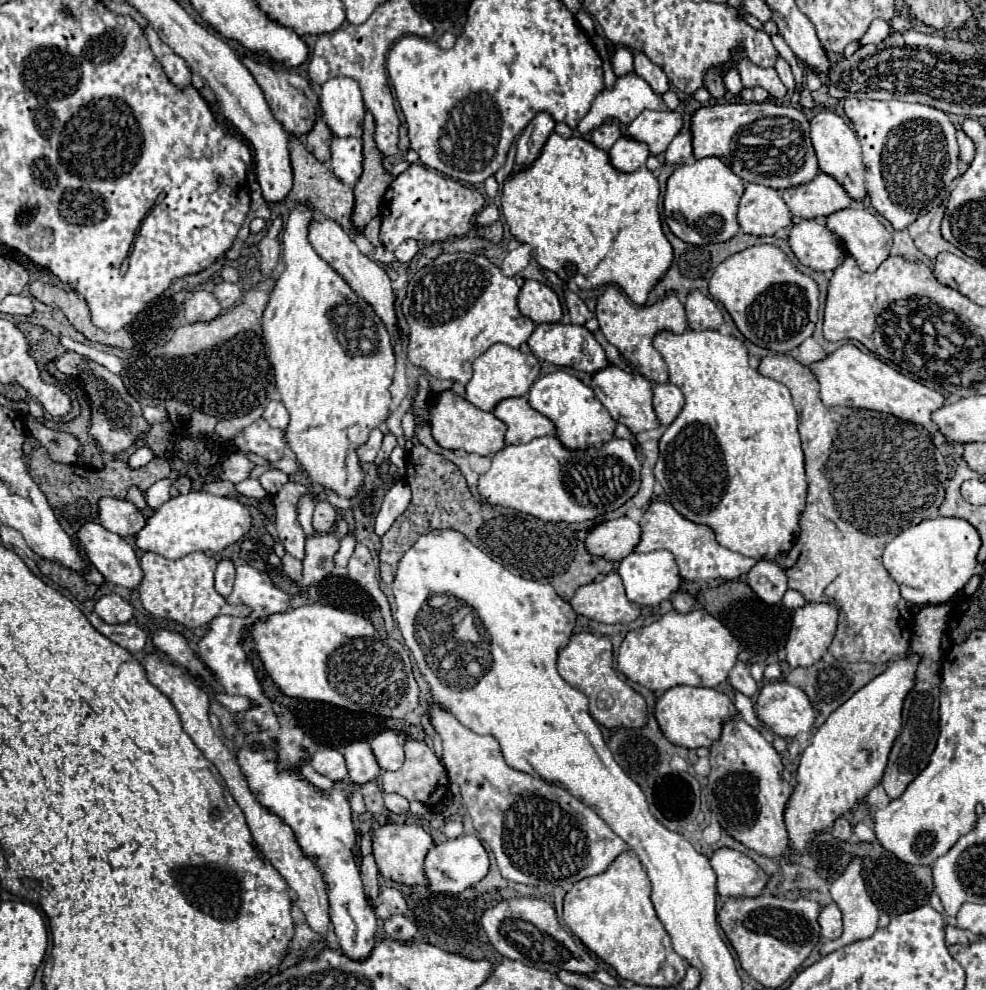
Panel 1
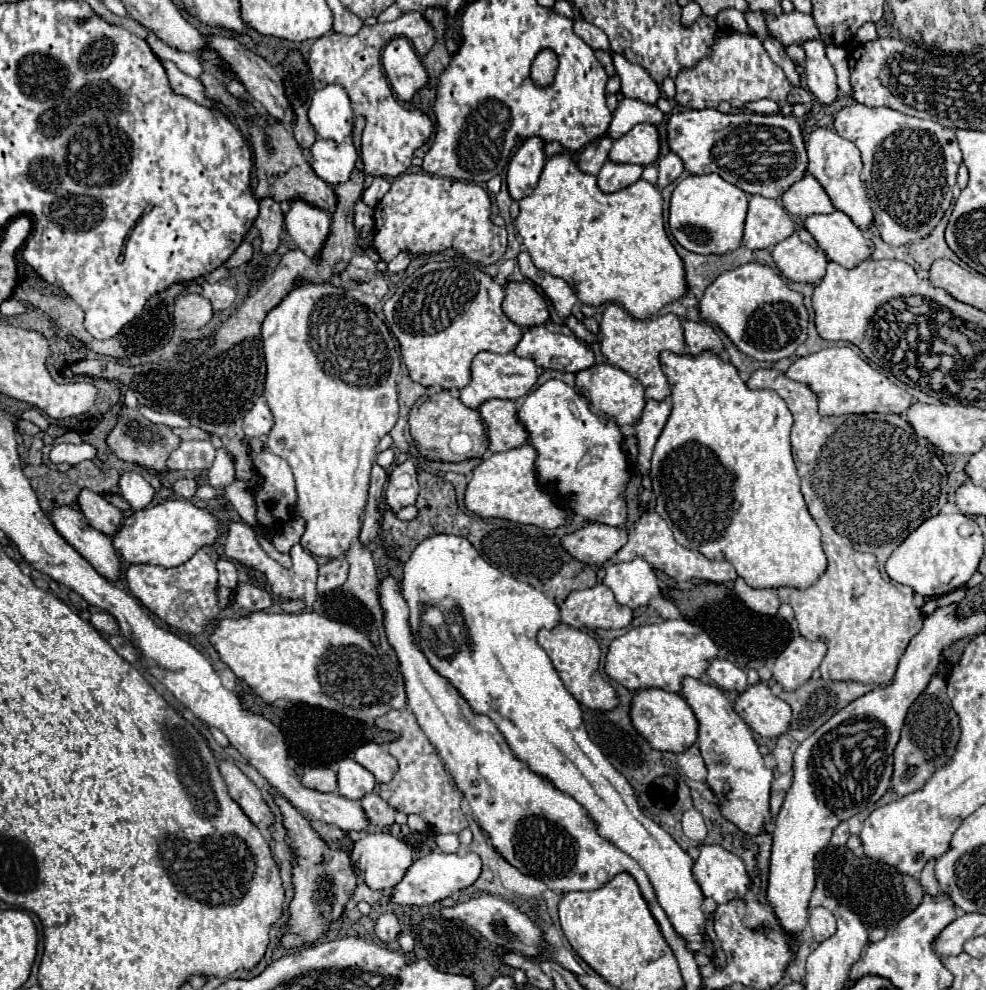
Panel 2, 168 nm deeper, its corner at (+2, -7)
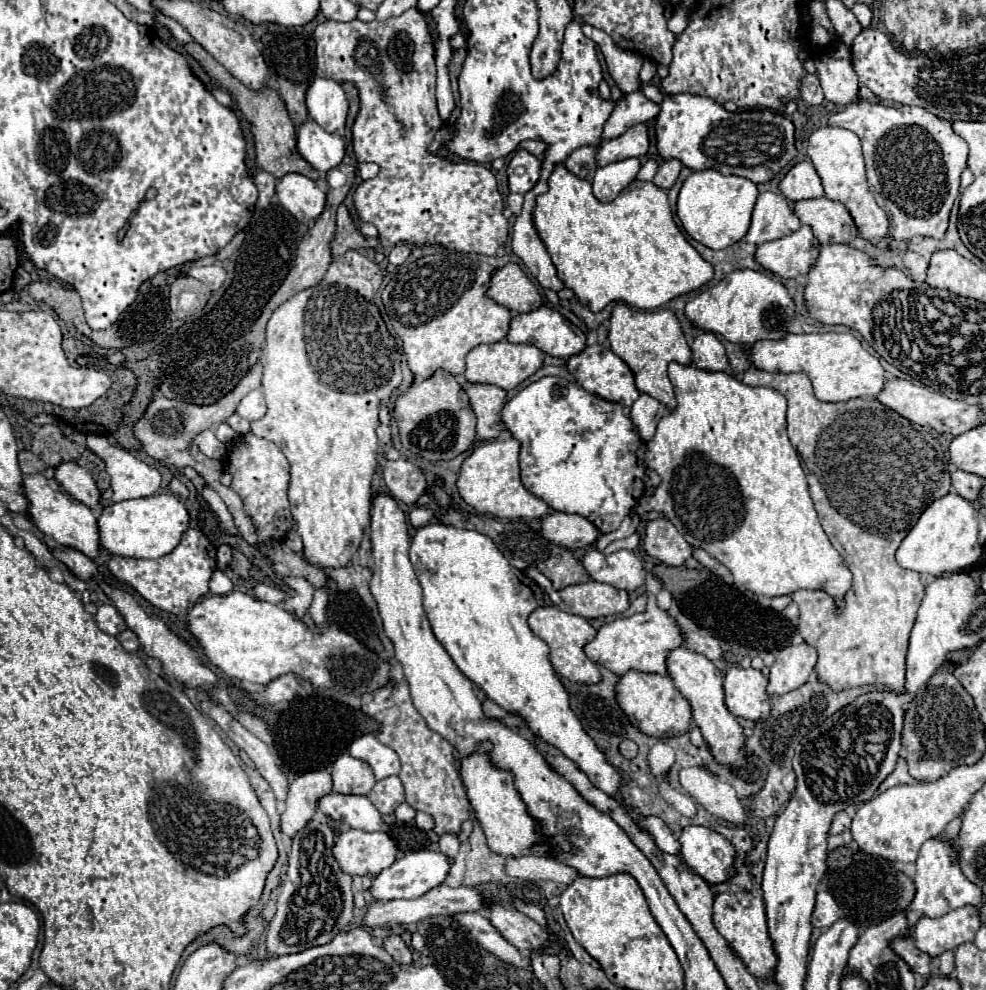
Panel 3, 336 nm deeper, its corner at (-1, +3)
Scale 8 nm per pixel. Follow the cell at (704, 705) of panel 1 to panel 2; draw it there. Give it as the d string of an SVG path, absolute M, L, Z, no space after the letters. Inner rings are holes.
M660 688L640 690L632 700L632 722L634 728L652 744L652 748L660 752L686 752L698 738L698 720L688 706L688 702L674 692L666 692Z

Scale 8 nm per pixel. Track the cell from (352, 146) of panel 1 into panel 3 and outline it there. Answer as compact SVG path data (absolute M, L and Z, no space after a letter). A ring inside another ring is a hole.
M305 120L297 128L297 152L319 172L327 172L341 164L345 156L345 140L325 132L317 122Z

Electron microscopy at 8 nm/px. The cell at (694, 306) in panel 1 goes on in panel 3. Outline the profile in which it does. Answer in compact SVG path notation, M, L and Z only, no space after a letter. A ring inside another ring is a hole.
M703 332L701 336L697 336L691 346L691 352L693 352L693 364L699 370L707 370L707 372L727 370L727 354L723 344L715 338L715 334Z

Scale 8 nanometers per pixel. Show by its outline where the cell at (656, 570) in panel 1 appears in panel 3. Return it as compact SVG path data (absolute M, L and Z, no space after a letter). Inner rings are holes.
M587 550L581 556L581 564L595 582L605 582L619 590L631 592L645 584L641 560L631 550L617 550L609 556L599 550Z

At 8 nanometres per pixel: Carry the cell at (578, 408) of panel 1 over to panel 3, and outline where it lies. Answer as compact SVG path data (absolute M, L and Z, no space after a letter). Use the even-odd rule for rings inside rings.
M545 376L525 386L509 400L501 410L501 420L505 422L513 438L521 442L519 468L523 486L537 498L545 500L549 508L585 516L601 534L607 534L619 528L623 518L637 506L639 498L643 496L643 474L647 470L643 460L645 444L633 432L633 424L623 414L621 404L589 394L587 390L565 378Z

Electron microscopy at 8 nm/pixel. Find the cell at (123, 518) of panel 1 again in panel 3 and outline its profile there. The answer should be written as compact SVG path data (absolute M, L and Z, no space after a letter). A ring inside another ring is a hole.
M61 462L55 466L55 480L69 496L83 502L87 508L97 512L103 508L103 502L99 498L101 490L97 488L95 480L83 466L75 462Z

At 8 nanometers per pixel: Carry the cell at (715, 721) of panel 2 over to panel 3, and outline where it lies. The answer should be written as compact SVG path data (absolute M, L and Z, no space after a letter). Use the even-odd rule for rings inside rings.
M679 646L667 654L667 672L675 688L689 700L691 710L693 710L693 720L699 726L705 742L709 744L715 760L721 764L739 768L739 776L747 778L749 768L747 768L745 750L743 750L745 736L737 718L727 710L723 702L723 672L709 658L693 650L687 650L685 646Z

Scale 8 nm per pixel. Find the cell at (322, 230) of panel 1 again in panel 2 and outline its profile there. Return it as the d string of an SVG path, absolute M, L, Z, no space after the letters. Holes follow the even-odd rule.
M302 200L290 202L290 212L286 214L284 224L294 244L312 260L320 256L330 236L330 224L332 224L330 216L332 214L328 210L320 210L308 202Z

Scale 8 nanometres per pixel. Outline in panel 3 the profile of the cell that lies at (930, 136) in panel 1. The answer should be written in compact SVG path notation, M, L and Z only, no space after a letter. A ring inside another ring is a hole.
M861 102L859 106L845 106L833 112L827 126L841 126L855 132L863 146L865 170L869 188L877 204L890 218L891 237L899 242L913 238L915 234L943 240L949 228L949 212L959 196L959 176L967 168L967 142L951 130L951 122L935 118L935 114L917 106L875 106Z

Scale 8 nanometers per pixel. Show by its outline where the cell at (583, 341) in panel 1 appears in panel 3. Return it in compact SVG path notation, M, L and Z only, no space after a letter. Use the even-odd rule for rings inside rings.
M541 306L533 312L525 312L525 314L515 314L507 332L507 342L513 344L533 344L539 350L543 350L549 356L557 356L557 358L569 358L573 354L579 354L579 350L585 348L585 332L579 330L577 326L567 324L567 320L553 308Z

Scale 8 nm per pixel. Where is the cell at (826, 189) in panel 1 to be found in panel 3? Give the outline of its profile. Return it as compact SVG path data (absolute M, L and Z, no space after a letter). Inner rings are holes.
M797 162L779 182L779 190L791 202L823 196L821 180L811 162Z

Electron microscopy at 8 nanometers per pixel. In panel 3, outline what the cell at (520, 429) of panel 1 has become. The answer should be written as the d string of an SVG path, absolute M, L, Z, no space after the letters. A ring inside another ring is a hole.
M465 382L461 388L467 394L469 406L477 416L479 440L497 438L503 430L507 430L501 420L501 410L507 404L507 392L503 388L491 384L471 384L471 382Z

